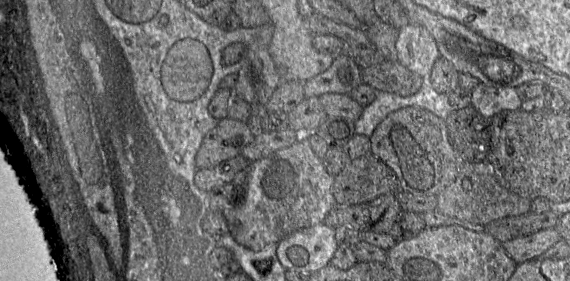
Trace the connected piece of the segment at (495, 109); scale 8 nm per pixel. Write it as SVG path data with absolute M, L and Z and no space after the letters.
M482 83L472 91L471 105L489 119L505 110L522 109L522 101L516 88L492 88Z

